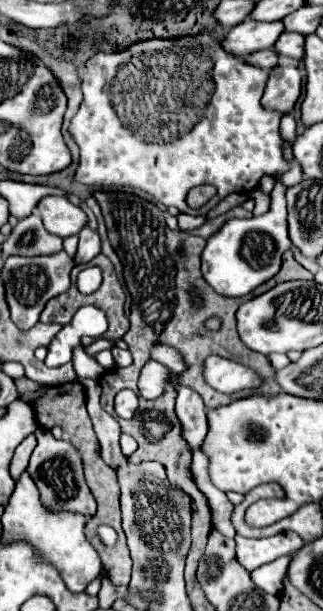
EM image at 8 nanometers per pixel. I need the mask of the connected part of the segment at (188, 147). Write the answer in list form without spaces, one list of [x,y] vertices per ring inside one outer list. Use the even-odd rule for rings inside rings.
[[[212,32],[174,40],[150,38],[136,42],[122,52],[98,52],[86,62],[86,72],[82,74],[84,100],[70,122],[70,134],[80,146],[76,180],[88,186],[136,186],[150,192],[156,202],[174,206],[192,216],[206,214],[232,192],[250,194],[252,188],[260,184],[262,176],[286,172],[286,168],[290,168],[282,156],[280,116],[278,112],[266,112],[260,106],[266,80],[268,70],[226,52]],[[204,56],[212,62],[210,66],[204,64]],[[202,184],[212,184],[216,196],[202,208],[192,210],[186,204],[186,196],[190,188]]]

